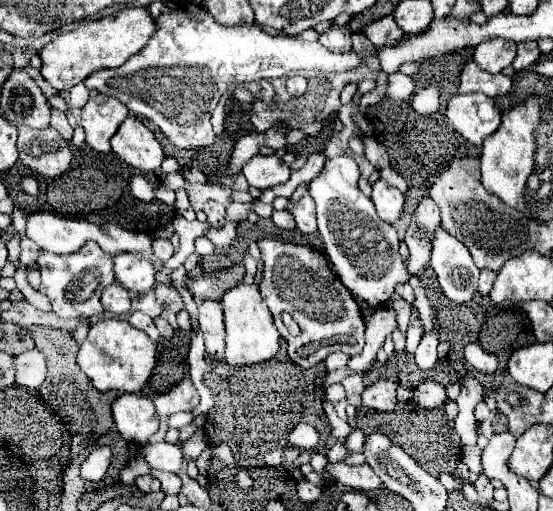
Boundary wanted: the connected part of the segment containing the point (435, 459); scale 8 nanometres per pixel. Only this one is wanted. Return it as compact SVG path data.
M398 402L394 412L380 412L384 418L384 434L394 438L420 466L428 472L438 474L440 468L454 466L462 458L462 442L460 436L454 432L454 422L446 418L444 408L426 410L416 402Z

